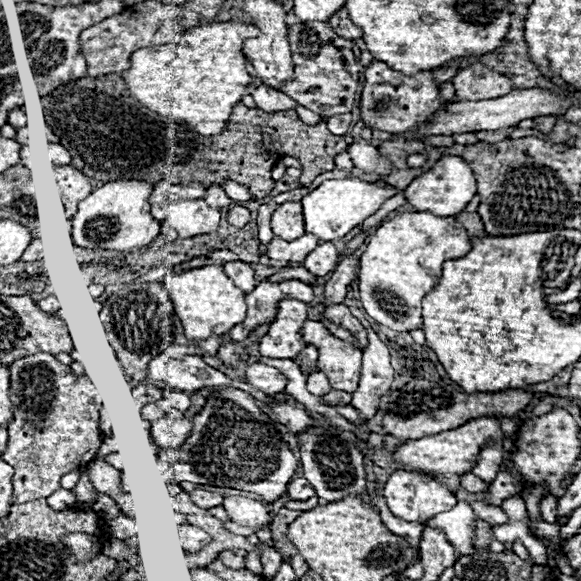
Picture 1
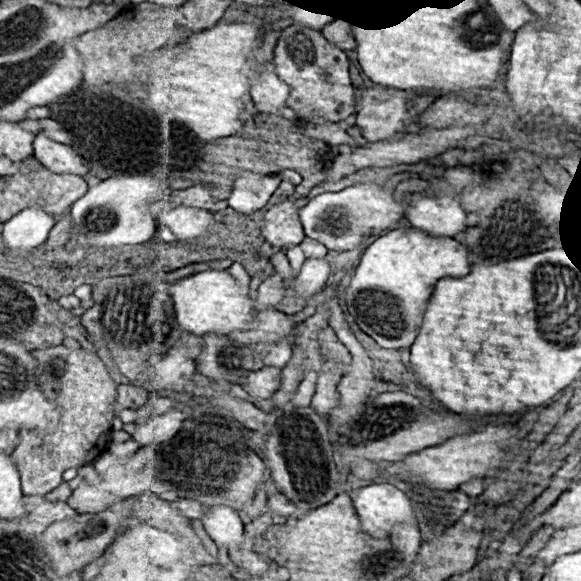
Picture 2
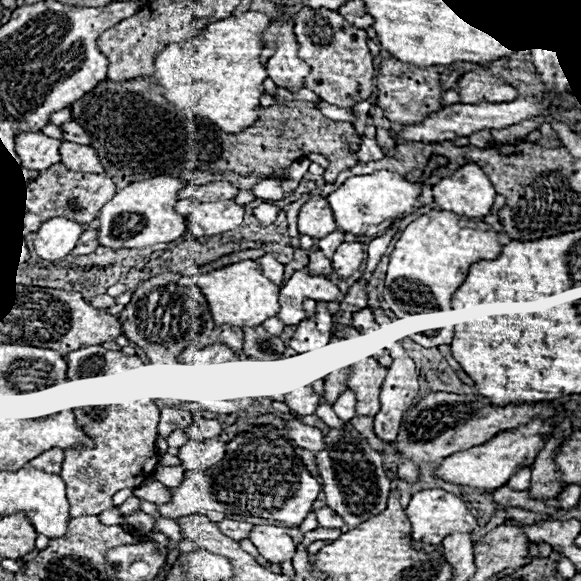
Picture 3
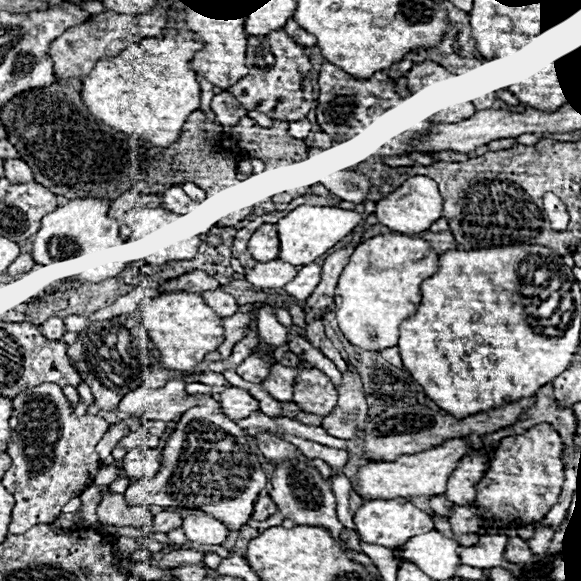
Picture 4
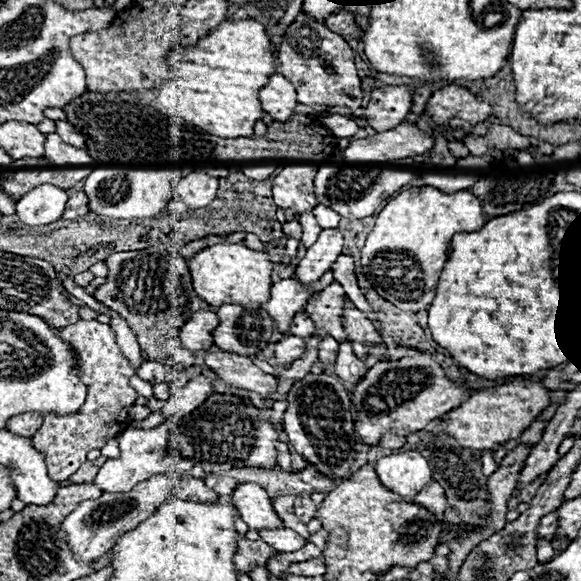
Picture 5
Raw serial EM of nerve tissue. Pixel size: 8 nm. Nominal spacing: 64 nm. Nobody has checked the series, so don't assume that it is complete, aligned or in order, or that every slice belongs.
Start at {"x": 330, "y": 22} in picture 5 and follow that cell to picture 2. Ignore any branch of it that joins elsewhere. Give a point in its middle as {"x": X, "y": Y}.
{"x": 340, "y": 33}

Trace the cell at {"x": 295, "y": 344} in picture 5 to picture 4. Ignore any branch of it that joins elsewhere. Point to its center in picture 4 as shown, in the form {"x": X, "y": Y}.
{"x": 237, "y": 404}

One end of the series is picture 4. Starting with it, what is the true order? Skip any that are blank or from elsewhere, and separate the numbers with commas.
4, 1, 3, 2, 5

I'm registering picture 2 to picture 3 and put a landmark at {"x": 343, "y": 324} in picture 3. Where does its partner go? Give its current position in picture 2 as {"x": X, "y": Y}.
{"x": 306, "y": 337}

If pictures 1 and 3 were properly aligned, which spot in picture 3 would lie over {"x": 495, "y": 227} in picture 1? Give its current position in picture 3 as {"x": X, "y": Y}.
{"x": 519, "y": 228}

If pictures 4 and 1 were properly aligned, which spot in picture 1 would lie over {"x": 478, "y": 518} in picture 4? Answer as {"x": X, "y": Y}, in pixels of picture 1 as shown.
{"x": 501, "y": 495}

